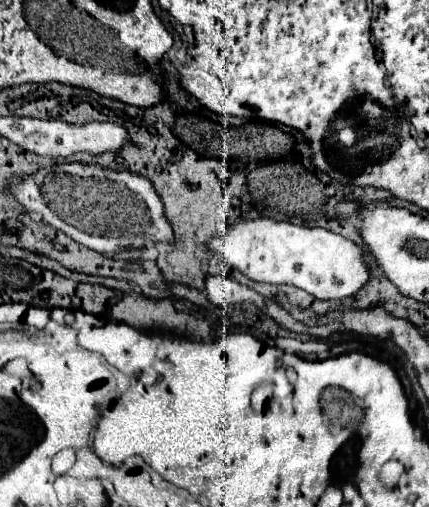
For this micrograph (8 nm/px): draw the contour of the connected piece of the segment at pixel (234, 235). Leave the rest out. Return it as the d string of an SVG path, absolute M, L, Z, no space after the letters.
M274 218L242 220L220 236L208 240L208 252L222 258L234 270L240 270L250 280L272 284L294 284L314 298L346 298L354 296L368 280L362 248L324 228L306 228Z

